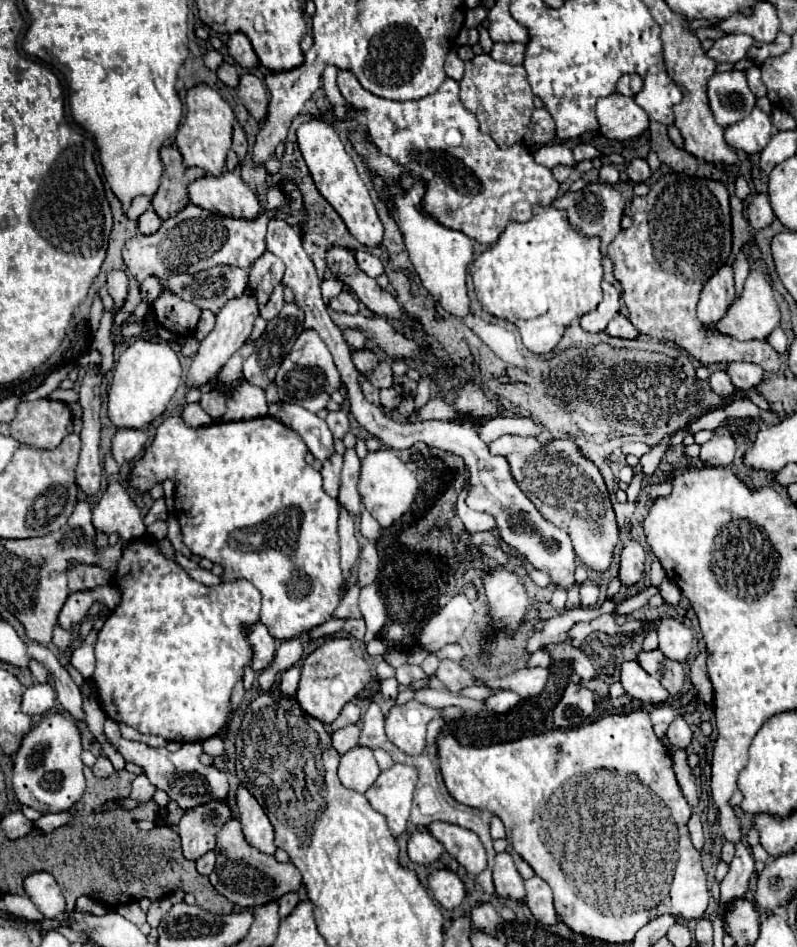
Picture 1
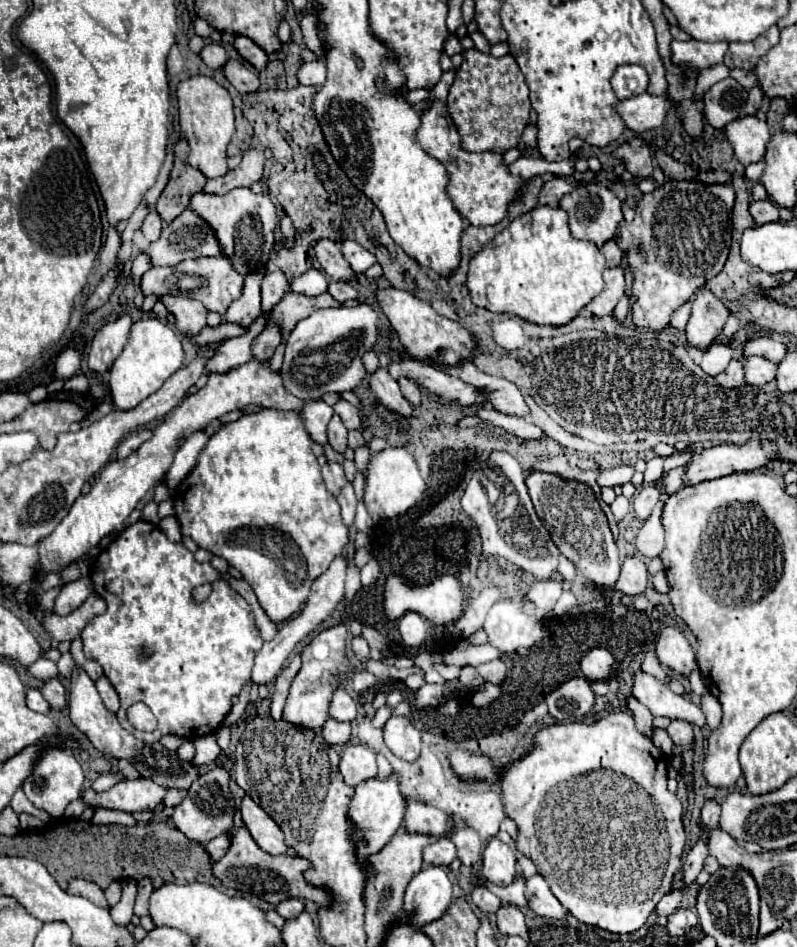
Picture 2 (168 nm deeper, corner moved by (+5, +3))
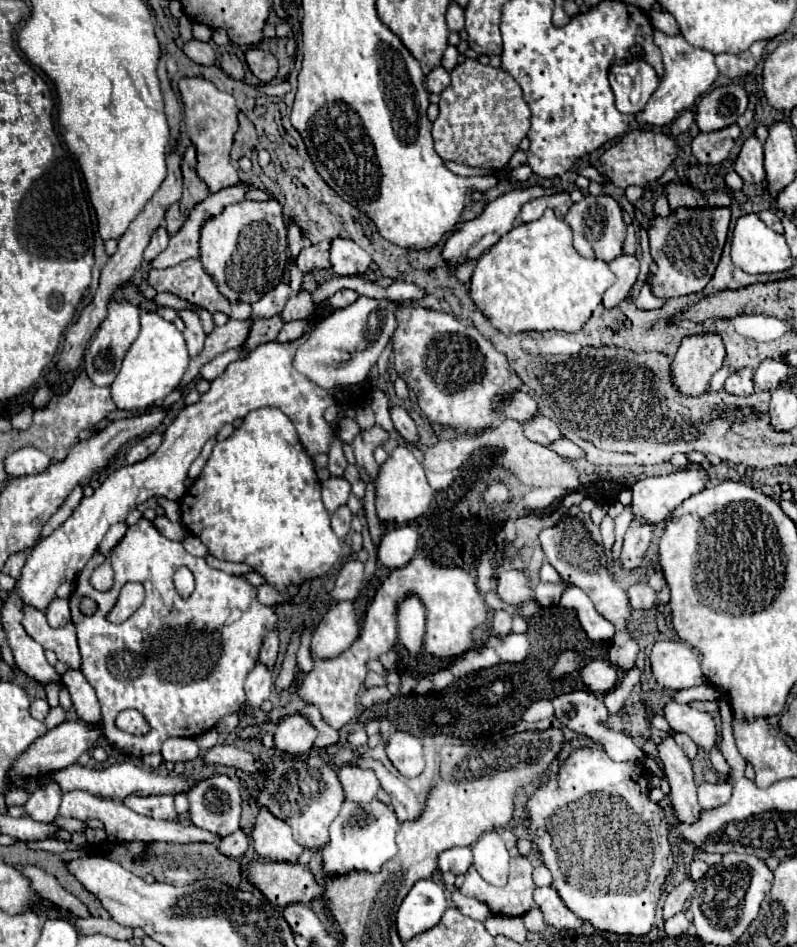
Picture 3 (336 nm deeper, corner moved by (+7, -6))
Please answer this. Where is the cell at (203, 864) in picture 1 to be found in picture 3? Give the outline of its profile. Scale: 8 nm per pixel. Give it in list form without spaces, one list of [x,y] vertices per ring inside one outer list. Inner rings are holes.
[[[238,829],[232,835],[220,839],[220,843],[218,843],[218,851],[222,855],[230,857],[230,859],[242,859],[246,847],[248,847],[248,839],[246,839],[246,835],[244,835],[242,829]]]

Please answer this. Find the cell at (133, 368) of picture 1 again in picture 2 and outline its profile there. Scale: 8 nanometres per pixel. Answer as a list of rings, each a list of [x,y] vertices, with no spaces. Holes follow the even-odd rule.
[[[156,316],[140,318],[138,322],[134,322],[128,344],[124,346],[122,354],[110,368],[108,386],[114,406],[118,410],[136,408],[144,398],[154,394],[182,364],[184,364],[184,350],[180,336],[164,320]]]

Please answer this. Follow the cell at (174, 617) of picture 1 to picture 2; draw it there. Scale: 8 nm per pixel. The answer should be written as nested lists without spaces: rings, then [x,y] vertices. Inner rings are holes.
[[[138,520],[122,530],[120,536],[100,552],[92,564],[90,580],[94,582],[94,592],[104,598],[108,610],[82,630],[84,654],[102,666],[104,676],[118,692],[120,710],[116,718],[120,726],[144,742],[158,742],[164,734],[186,736],[190,740],[212,734],[230,712],[232,698],[238,696],[250,680],[254,656],[264,644],[248,602],[210,562],[196,562],[194,554],[182,542],[170,542],[158,526],[146,520]],[[206,582],[212,584],[212,594],[202,604],[194,604],[190,596],[192,590]],[[134,702],[144,702],[152,708],[158,718],[156,732],[140,732],[126,720],[126,708]]]

